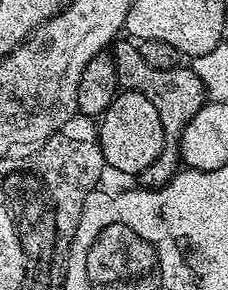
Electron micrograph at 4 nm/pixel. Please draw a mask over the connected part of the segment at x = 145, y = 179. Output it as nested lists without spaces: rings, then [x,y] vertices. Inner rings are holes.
[[[120,37],[111,44],[110,58],[114,65],[117,88],[126,91],[137,91],[146,97],[146,101],[154,104],[158,109],[158,118],[162,121],[164,130],[164,148],[162,153],[138,176],[139,186],[144,189],[155,189],[166,186],[172,180],[181,166],[180,158],[180,135],[190,125],[194,113],[202,109],[206,102],[206,94],[202,81],[198,74],[192,71],[191,66],[181,65],[174,69],[154,69],[142,61],[142,53],[138,53],[136,43],[131,38]]]

